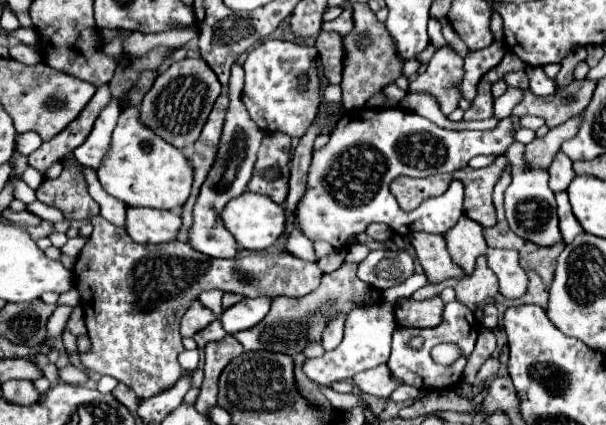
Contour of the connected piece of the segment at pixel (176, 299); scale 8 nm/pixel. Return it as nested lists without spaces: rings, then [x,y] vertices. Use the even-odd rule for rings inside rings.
[[[101,215],[91,219],[93,237],[81,249],[75,263],[75,287],[81,291],[81,307],[85,311],[85,325],[91,337],[91,351],[81,355],[81,365],[89,371],[111,375],[129,385],[137,397],[149,399],[171,389],[183,375],[177,361],[183,351],[179,323],[187,307],[205,289],[219,289],[225,293],[241,293],[243,297],[303,297],[317,289],[323,271],[317,261],[303,261],[287,251],[281,253],[247,253],[233,259],[213,259],[195,251],[189,243],[171,241],[159,245],[135,243],[123,227],[115,227]]]

